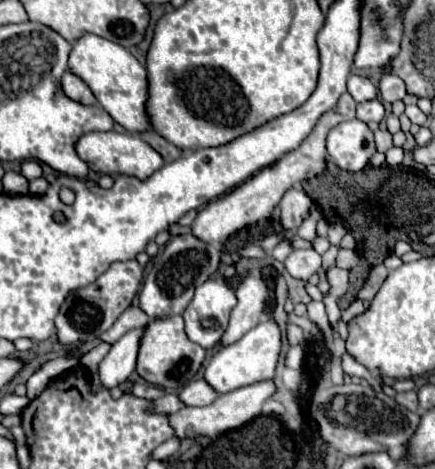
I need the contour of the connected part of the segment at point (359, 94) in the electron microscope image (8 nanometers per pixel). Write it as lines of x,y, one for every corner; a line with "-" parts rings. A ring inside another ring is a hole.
357,74
347,80
347,92
353,96
355,102
367,102
377,98
377,88
371,84
371,80

